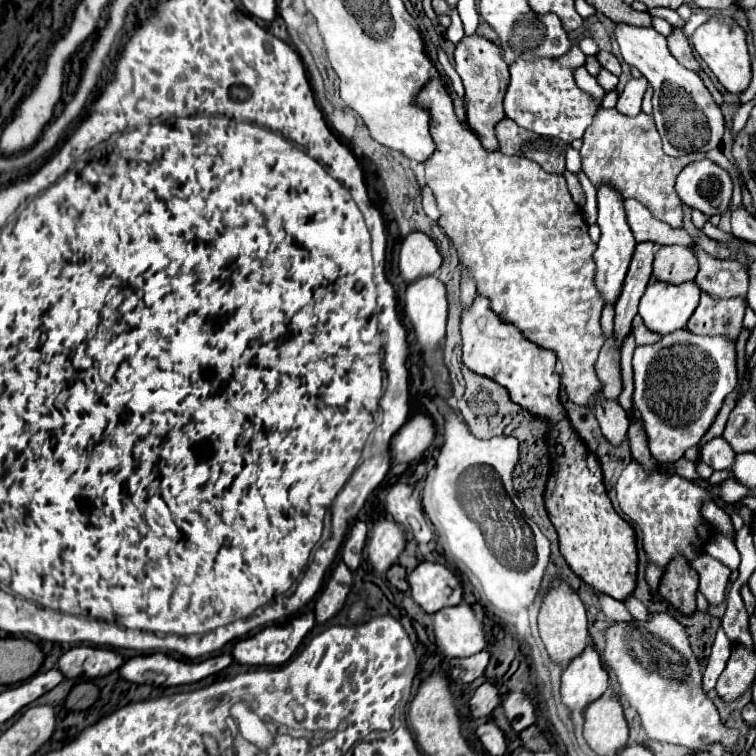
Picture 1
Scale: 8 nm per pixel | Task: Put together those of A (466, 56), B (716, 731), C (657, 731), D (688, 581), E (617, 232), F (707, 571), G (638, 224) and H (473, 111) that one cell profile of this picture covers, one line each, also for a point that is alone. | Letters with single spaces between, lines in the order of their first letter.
A H
B C
D
E
F
G

